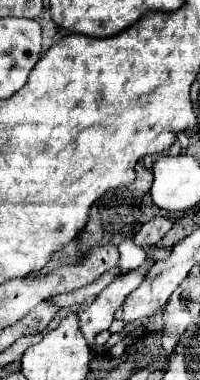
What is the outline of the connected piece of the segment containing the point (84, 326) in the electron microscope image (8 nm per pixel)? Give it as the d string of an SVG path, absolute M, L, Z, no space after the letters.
M147 259L141 267L121 273L117 275L97 297L95 301L81 309L79 313L79 321L81 321L81 333L85 335L85 339L89 341L89 345L95 343L95 335L109 329L109 325L113 323L113 315L115 311L123 305L125 297L137 289L141 285L141 281L145 279L145 273L151 269L155 261Z

